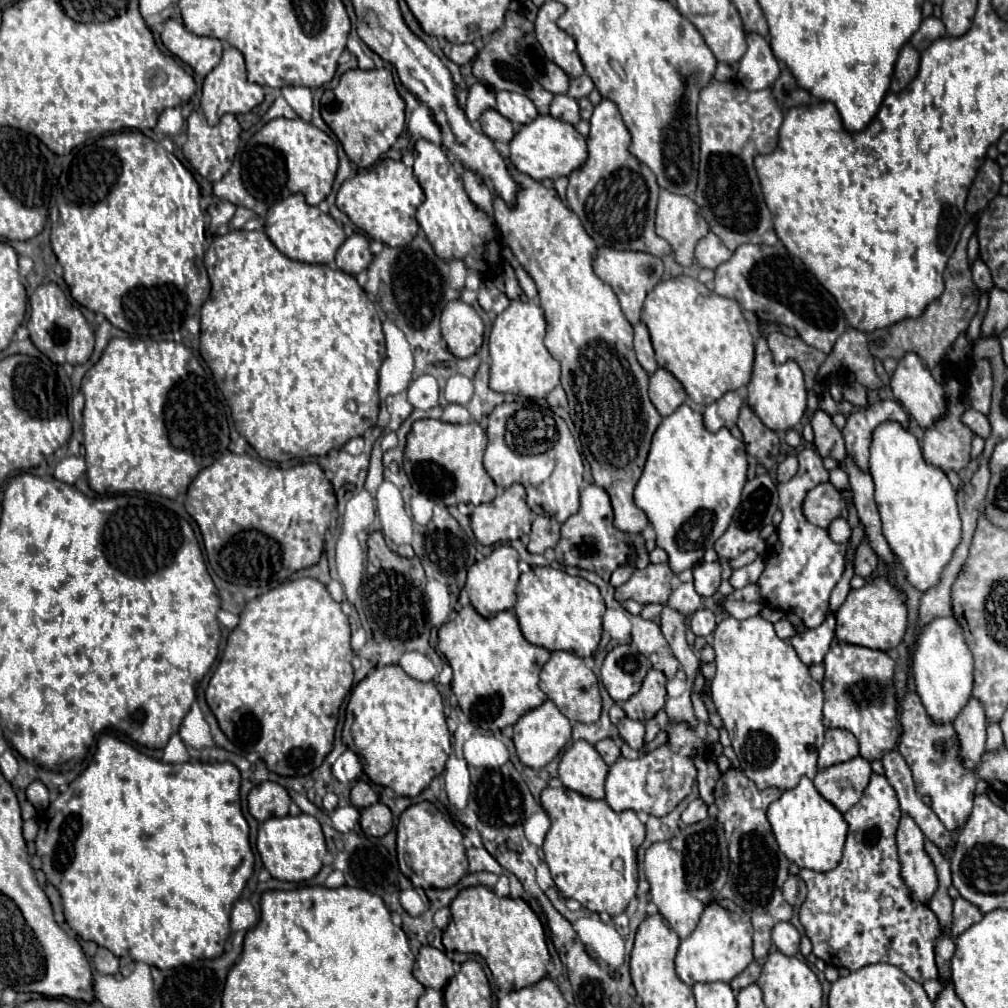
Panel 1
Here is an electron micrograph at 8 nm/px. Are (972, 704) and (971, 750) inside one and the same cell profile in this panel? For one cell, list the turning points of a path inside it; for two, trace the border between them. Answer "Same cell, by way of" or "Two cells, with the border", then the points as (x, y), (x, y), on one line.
Same cell, by way of (977, 744)

